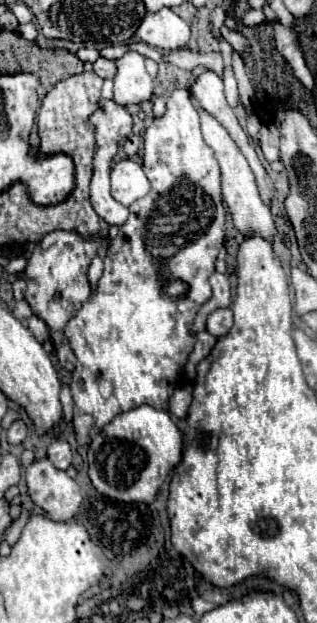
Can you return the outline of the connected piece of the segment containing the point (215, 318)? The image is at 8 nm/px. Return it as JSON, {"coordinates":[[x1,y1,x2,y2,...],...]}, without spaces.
{"coordinates":[[215,309,209,317,207,317,207,331,213,337,221,337,227,335,229,329,233,325,233,313,231,309]]}

